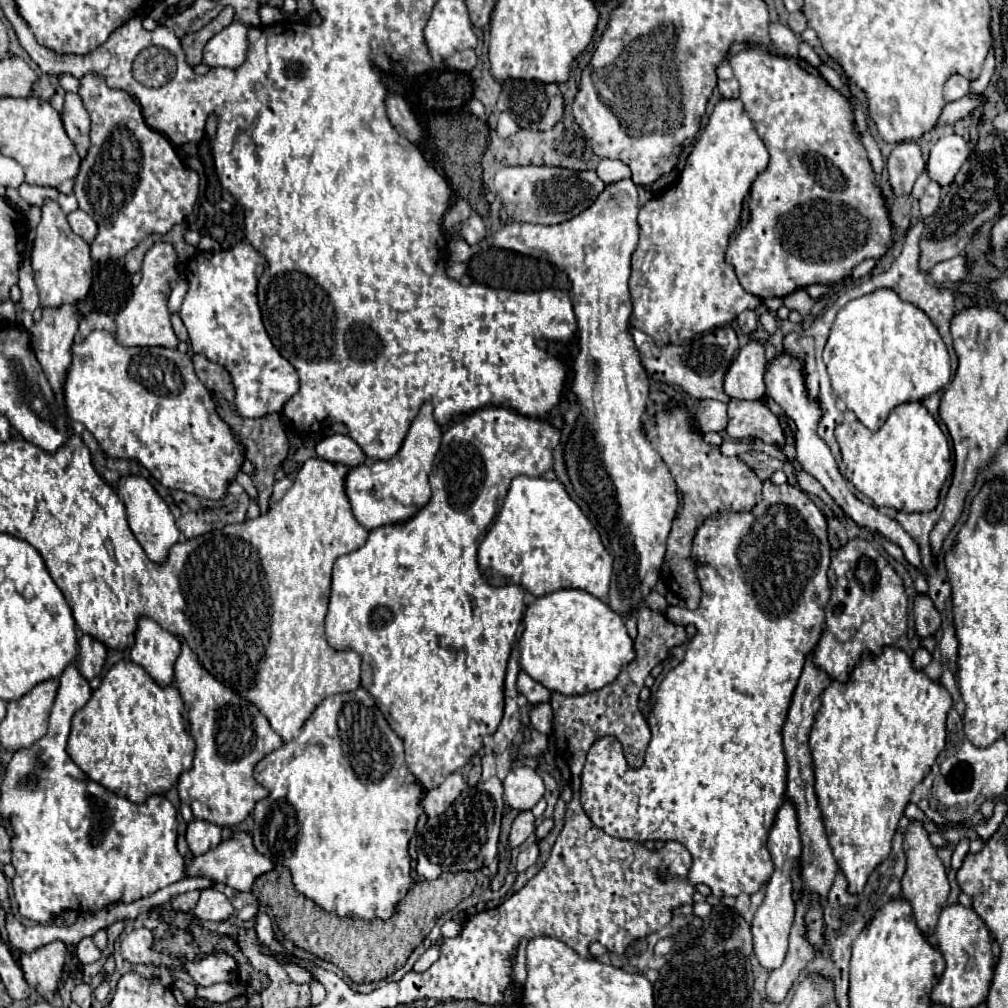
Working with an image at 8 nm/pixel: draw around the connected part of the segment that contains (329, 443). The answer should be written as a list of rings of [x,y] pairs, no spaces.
[[[331,435],[317,445],[317,455],[331,463],[343,463],[349,467],[361,465],[367,457],[363,449],[349,435]]]

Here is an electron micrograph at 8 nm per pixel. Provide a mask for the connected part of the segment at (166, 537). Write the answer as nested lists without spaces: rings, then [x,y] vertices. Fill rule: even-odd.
[[[125,475],[125,477],[121,477],[117,481],[117,493],[123,499],[123,505],[127,509],[129,527],[131,527],[133,535],[137,537],[137,541],[141,543],[143,551],[147,553],[147,557],[151,561],[163,563],[163,559],[167,557],[169,547],[179,541],[179,529],[175,525],[171,509],[161,499],[161,495],[155,491],[155,487],[151,485],[151,481],[145,479],[145,477],[141,477],[141,475]]]

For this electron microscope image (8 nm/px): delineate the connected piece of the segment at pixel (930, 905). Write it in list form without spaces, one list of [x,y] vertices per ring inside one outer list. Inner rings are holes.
[[[911,821],[911,825],[907,827],[903,849],[907,853],[907,871],[901,879],[901,895],[913,907],[913,917],[917,921],[917,927],[927,937],[931,937],[935,931],[935,923],[939,919],[939,913],[941,913],[941,909],[947,901],[947,895],[949,895],[949,881],[945,875],[945,867],[943,867],[941,859],[937,857],[937,851],[929,841],[929,833],[923,829],[921,821]]]

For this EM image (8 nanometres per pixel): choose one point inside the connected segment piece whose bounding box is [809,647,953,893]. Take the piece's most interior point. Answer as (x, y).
(875, 737)

